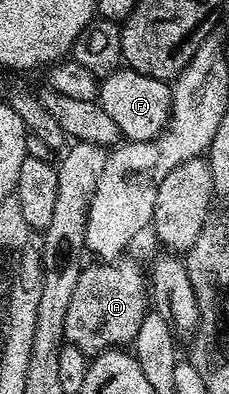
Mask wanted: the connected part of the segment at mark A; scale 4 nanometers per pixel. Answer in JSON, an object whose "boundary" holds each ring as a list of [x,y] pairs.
{"boundary":[[[126,260],[87,264],[78,276],[76,291],[72,291],[72,303],[68,303],[68,315],[64,315],[62,336],[81,353],[97,355],[111,347],[125,346],[133,342],[140,330],[141,321],[148,312],[148,281],[144,269],[136,262]]]}

